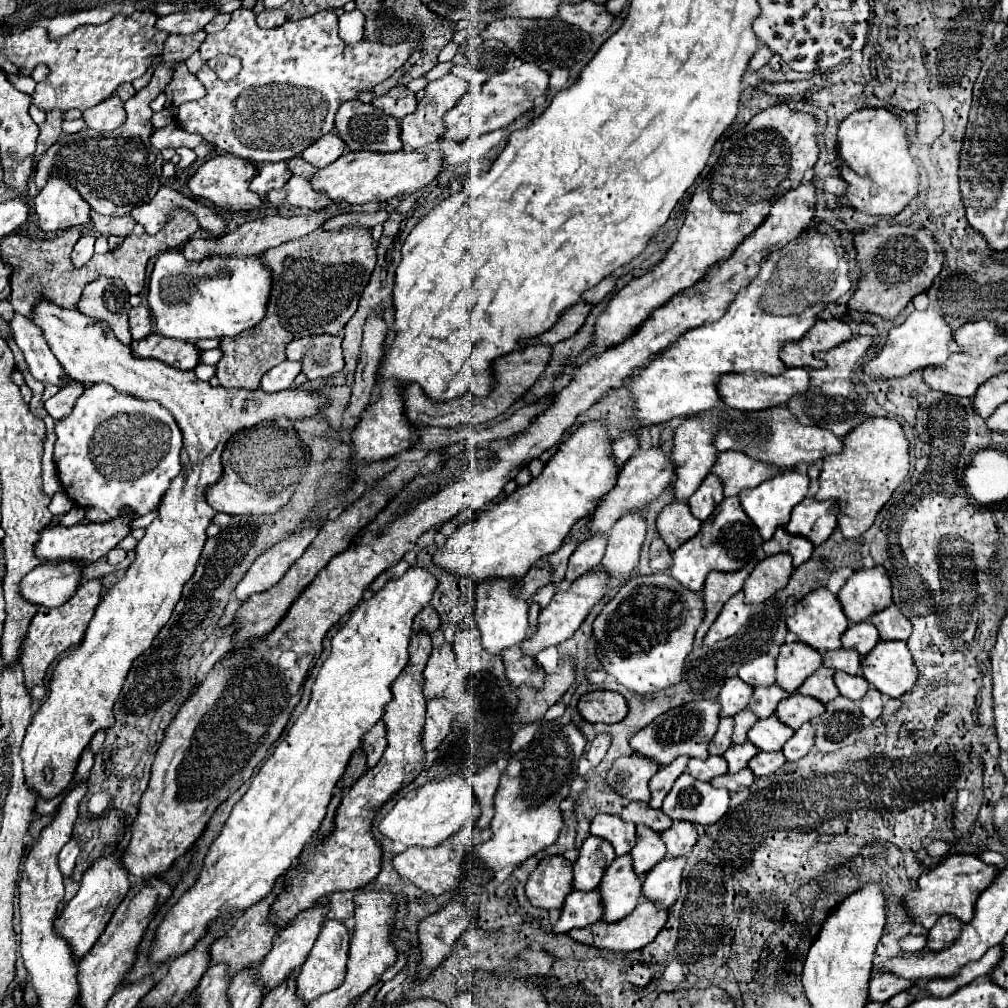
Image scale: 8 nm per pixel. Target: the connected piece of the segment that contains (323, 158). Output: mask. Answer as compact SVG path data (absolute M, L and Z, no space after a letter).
M329 132L323 138L319 138L315 144L311 144L301 154L301 158L313 164L315 168L325 168L327 164L335 162L343 152L345 152L345 142L335 132Z

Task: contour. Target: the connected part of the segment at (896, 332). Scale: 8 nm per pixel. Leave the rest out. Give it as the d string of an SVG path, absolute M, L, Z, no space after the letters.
M915 310L907 316L903 324L891 328L883 350L871 362L867 362L865 372L875 380L899 378L911 374L913 370L927 368L931 364L943 364L953 352L961 352L961 346L953 342L953 328L945 322L945 318L935 310Z

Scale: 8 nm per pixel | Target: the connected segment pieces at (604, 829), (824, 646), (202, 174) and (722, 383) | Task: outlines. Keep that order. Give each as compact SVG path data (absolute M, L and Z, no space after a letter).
M597 814L591 822L591 834L611 842L617 856L629 854L635 846L635 824L623 822L619 816Z
M817 588L813 592L809 592L797 604L795 614L787 620L787 628L789 628L789 632L793 632L797 636L799 642L805 642L819 652L821 650L837 650L837 648L841 648L841 634L849 628L849 620L845 618L837 596L831 594L827 588Z
M221 154L221 156L207 160L205 164L201 164L197 168L193 178L189 180L189 190L193 196L207 200L219 208L225 208L231 212L245 212L245 210L253 210L261 204L261 198L249 190L249 182L253 176L255 176L253 164L249 164L247 160L237 158L233 154Z
M787 368L783 374L769 376L761 372L725 374L719 380L719 394L727 408L735 410L765 410L773 406L785 406L793 396L809 390L809 368Z

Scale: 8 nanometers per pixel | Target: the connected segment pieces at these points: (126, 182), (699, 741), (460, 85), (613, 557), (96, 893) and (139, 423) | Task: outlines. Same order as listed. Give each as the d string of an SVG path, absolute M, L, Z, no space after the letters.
M203 30L189 36L169 34L163 48L163 62L155 68L151 82L125 102L125 112L127 112L125 124L105 134L81 130L77 134L61 136L37 162L37 170L35 170L37 190L41 190L47 184L49 176L63 178L81 194L81 198L95 212L105 216L125 216L125 214L131 214L133 208L147 204L159 190L159 178L161 178L161 166L163 166L161 152L153 148L149 142L149 134L153 132L153 126L151 126L153 112L149 108L149 102L155 96L159 96L165 90L165 86L171 82L175 62L187 60L195 50L199 50L205 38L207 38L207 32Z
M697 700L689 702L685 706L673 708L661 716L657 716L649 726L639 730L631 738L631 748L635 754L657 760L657 764L665 766L671 764L679 756L689 756L689 758L707 758L707 744L717 732L719 724L719 704L713 700Z
M445 74L443 78L429 82L425 88L425 96L417 102L417 110L409 116L405 116L401 120L401 142L411 146L413 150L437 150L441 142L441 134L443 134L443 114L453 108L457 104L457 100L461 98L461 94L467 92L467 86L463 80L455 78L453 74Z
M641 512L621 516L609 530L609 542L601 566L611 574L611 580L621 582L631 576L639 564L639 552L647 534L647 520Z
M109 848L83 874L79 892L75 894L73 900L67 902L67 906L63 908L59 918L55 920L55 934L61 936L71 946L75 962L79 962L85 954L89 954L89 950L93 948L93 944L97 942L97 938L105 930L105 926L111 920L115 908L121 904L121 900L125 898L127 892L129 892L129 878L127 878L127 872L119 864L119 850Z
M91 384L85 388L85 392L77 398L71 414L55 420L55 436L57 440L53 460L65 494L75 502L75 506L101 508L113 520L121 518L125 508L131 508L133 518L141 518L153 512L169 488L169 482L181 472L179 452L183 438L171 412L157 402L143 402L139 398L119 394L109 384Z

